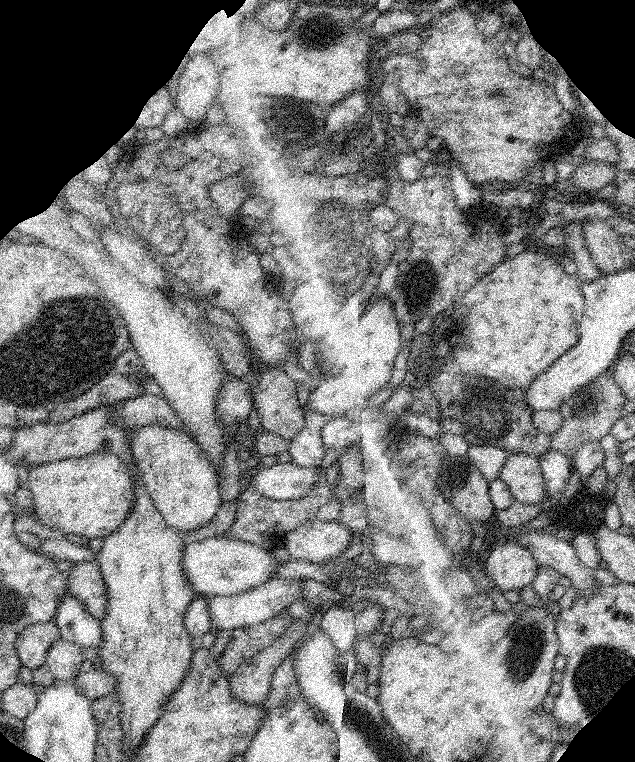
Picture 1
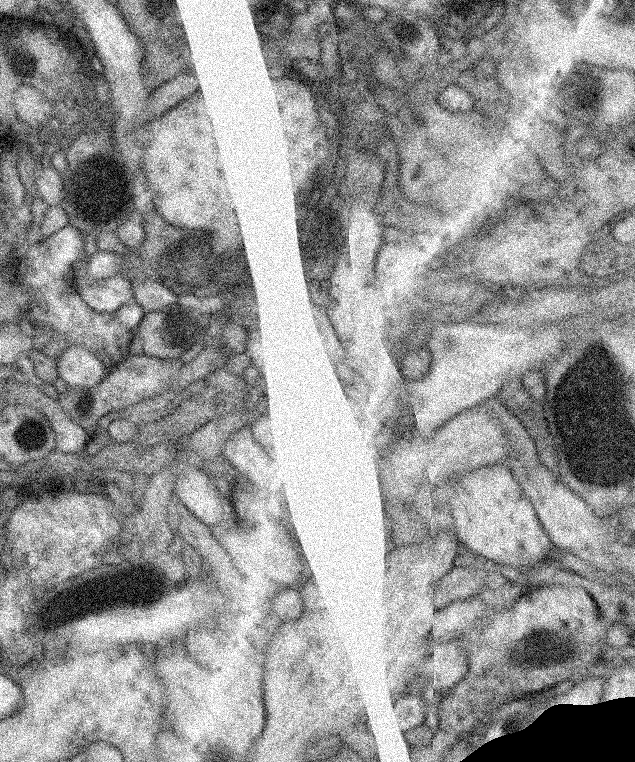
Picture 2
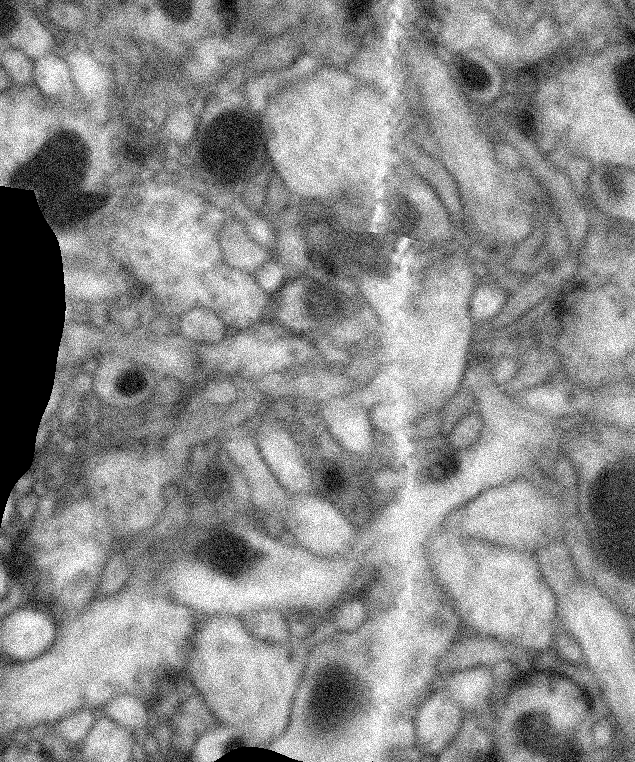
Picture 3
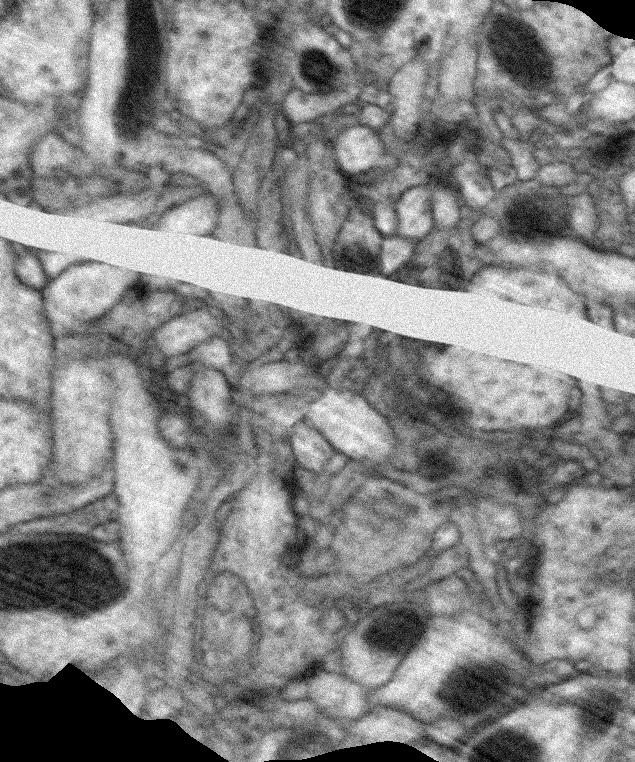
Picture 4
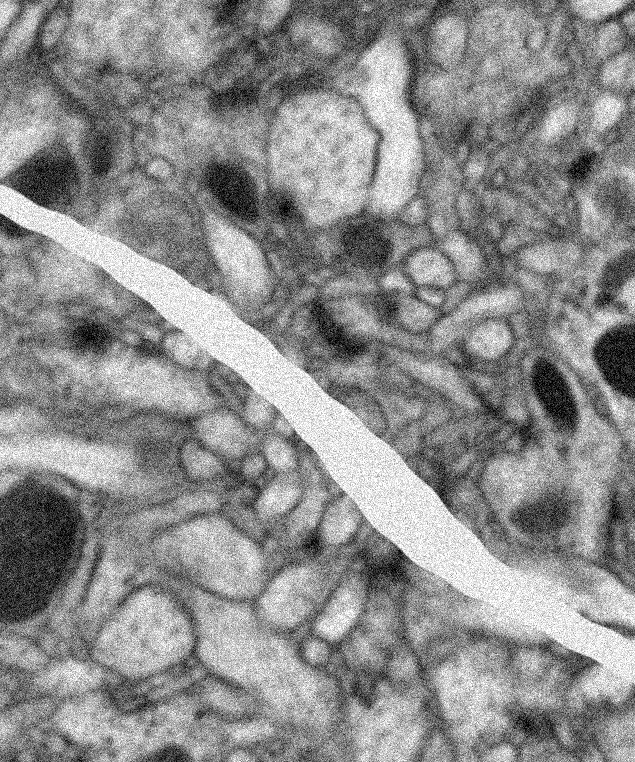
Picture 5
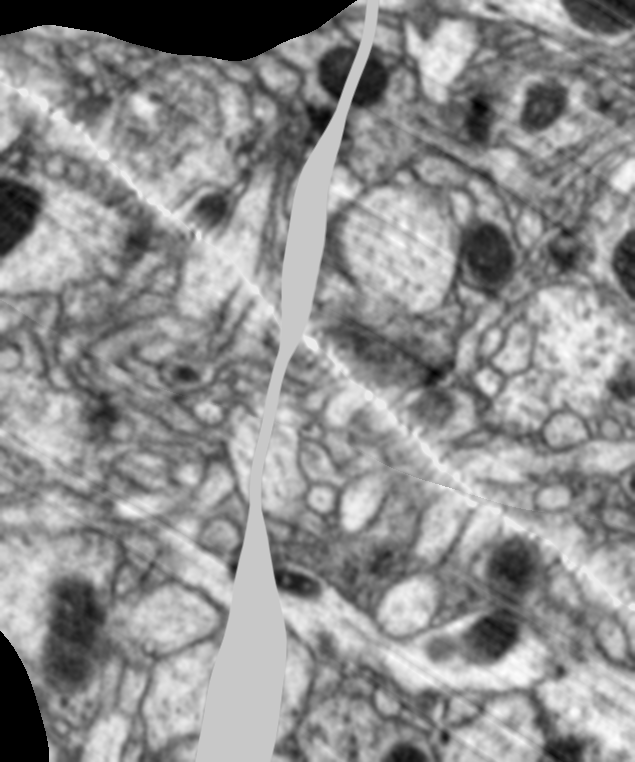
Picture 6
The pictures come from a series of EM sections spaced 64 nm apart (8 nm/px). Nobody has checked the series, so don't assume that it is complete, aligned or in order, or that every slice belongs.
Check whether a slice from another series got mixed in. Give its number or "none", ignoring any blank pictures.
none

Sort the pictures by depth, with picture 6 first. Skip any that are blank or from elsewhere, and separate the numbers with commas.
6, 3, 2, 4, 1, 5

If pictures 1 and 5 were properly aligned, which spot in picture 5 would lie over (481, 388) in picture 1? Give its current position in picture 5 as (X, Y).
(343, 228)

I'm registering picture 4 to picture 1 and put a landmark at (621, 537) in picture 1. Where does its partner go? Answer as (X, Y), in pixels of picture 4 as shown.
(464, 110)

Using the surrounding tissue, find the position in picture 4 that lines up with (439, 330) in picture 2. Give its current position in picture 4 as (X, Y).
(196, 464)

